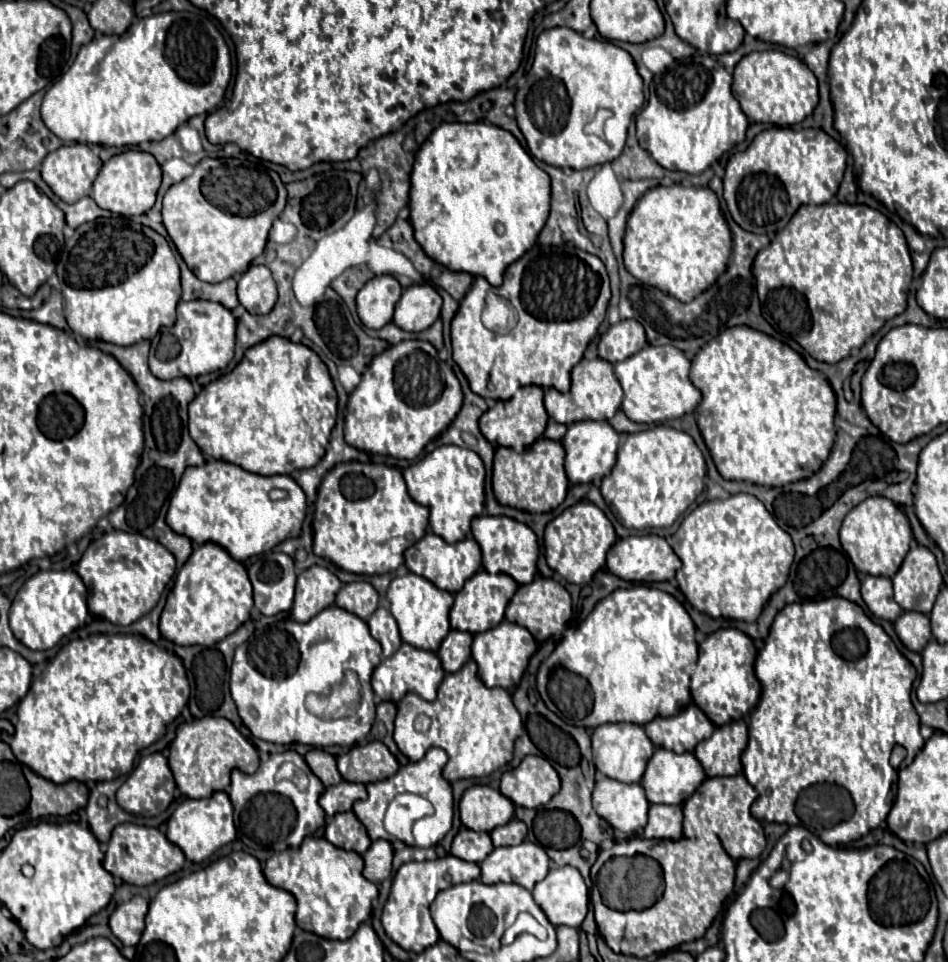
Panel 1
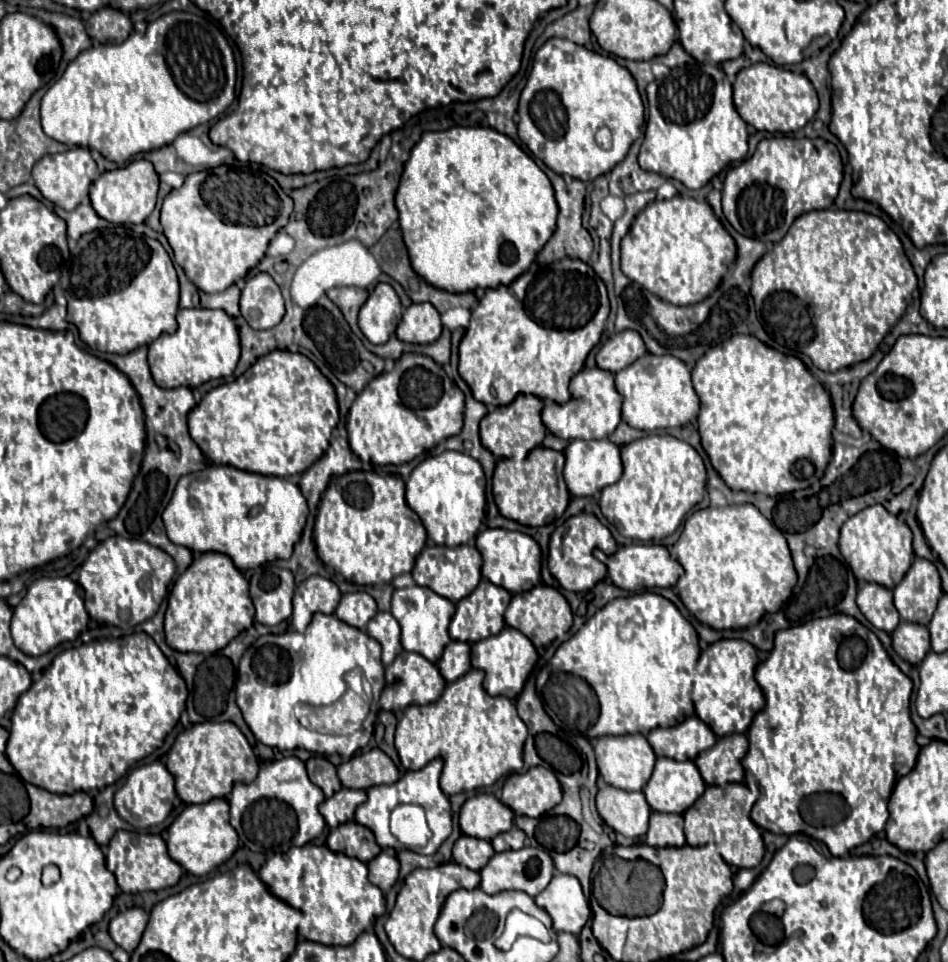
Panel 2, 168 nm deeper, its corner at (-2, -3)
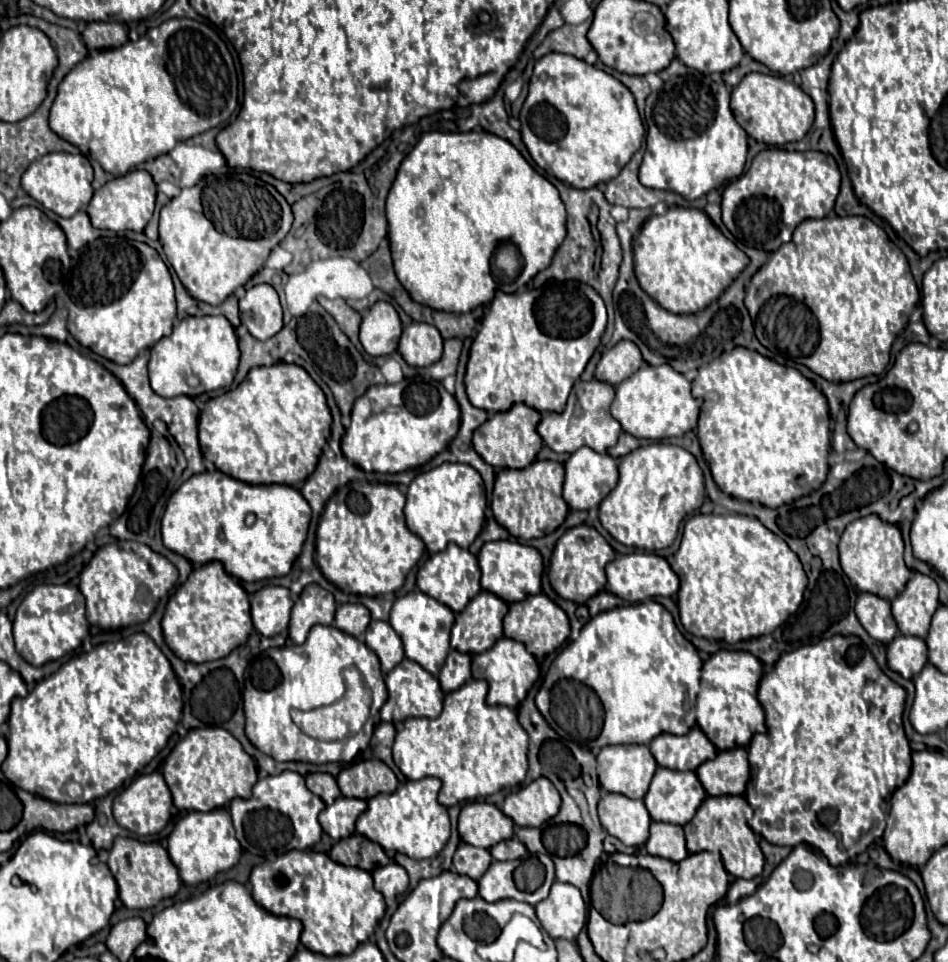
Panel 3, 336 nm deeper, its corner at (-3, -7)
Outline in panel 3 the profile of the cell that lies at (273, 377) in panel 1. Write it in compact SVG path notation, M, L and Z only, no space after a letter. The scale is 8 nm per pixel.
M279 362L279 364L273 364L273 366L259 366L259 368L253 368L249 370L247 378L235 388L235 390L229 390L227 394L223 396L217 396L217 398L211 398L201 416L199 416L199 446L201 446L201 452L205 456L205 460L213 462L217 466L217 470L229 474L231 478L237 478L237 480L243 480L247 484L295 484L295 482L301 482L305 480L313 470L315 470L315 464L321 456L321 450L331 434L331 410L327 406L327 398L323 394L323 390L315 384L315 380L307 374L307 370L303 370L301 366L297 364L287 364L287 362Z

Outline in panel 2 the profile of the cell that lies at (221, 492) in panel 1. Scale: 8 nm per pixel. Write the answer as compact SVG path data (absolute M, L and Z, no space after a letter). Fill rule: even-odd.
M212 464L178 480L162 520L174 544L194 552L222 552L234 560L238 570L250 570L264 562L290 558L294 544L302 536L306 516L306 498L300 488L286 478ZM250 508L260 508L254 518L248 516Z

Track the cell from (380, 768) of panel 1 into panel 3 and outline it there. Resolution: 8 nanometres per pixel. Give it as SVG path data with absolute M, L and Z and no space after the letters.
M369 758L343 770L337 776L337 784L343 796L369 800L381 792L391 794L397 788L397 776L381 760Z

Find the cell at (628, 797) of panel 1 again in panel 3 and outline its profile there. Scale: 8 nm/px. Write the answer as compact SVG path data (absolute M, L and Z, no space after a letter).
M609 792L599 800L599 818L603 828L623 844L641 848L647 842L651 816L643 800Z

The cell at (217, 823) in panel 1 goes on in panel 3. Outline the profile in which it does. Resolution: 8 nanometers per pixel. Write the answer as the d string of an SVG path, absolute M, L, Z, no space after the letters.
M223 808L209 812L189 812L185 814L173 828L167 840L167 850L173 864L179 870L179 876L185 884L199 884L215 874L229 870L239 862L241 846L235 838L235 830L231 824L231 814Z

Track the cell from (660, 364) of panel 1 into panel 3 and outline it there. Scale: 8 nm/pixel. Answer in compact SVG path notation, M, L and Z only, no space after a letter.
M643 364L639 372L623 380L615 386L615 400L611 404L611 414L621 424L621 428L627 434L633 434L637 438L671 438L671 436L683 436L685 432L693 430L697 426L701 402L693 398L691 394L691 382L671 368L669 364L651 366Z

